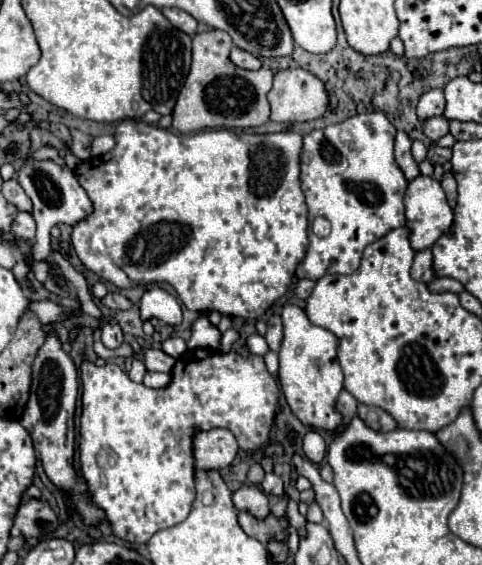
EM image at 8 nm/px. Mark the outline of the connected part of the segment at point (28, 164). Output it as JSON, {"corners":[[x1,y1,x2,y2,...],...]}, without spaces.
{"corners":[[22,159,22,167,16,171,16,179,26,191,26,195,34,203,32,217,38,225,36,241,32,245,32,271,40,283,46,283,48,279,48,255,50,255,50,229,58,223,76,225,80,219,84,219,92,211,92,203,86,195,86,191,80,187,78,179,66,165,58,165,54,161,38,161,38,159]]}

